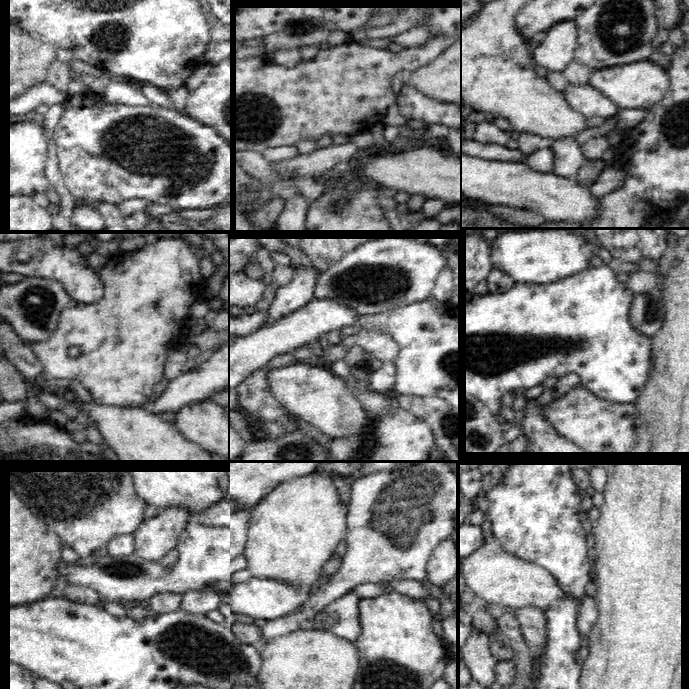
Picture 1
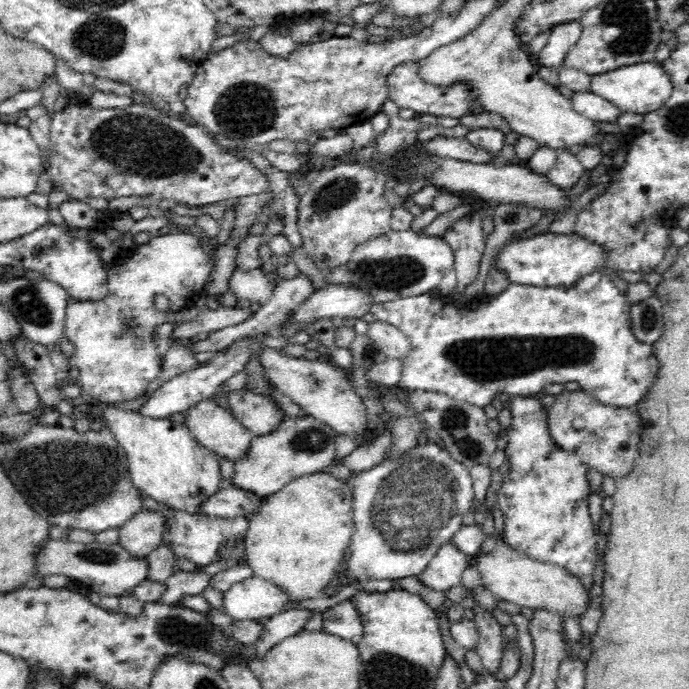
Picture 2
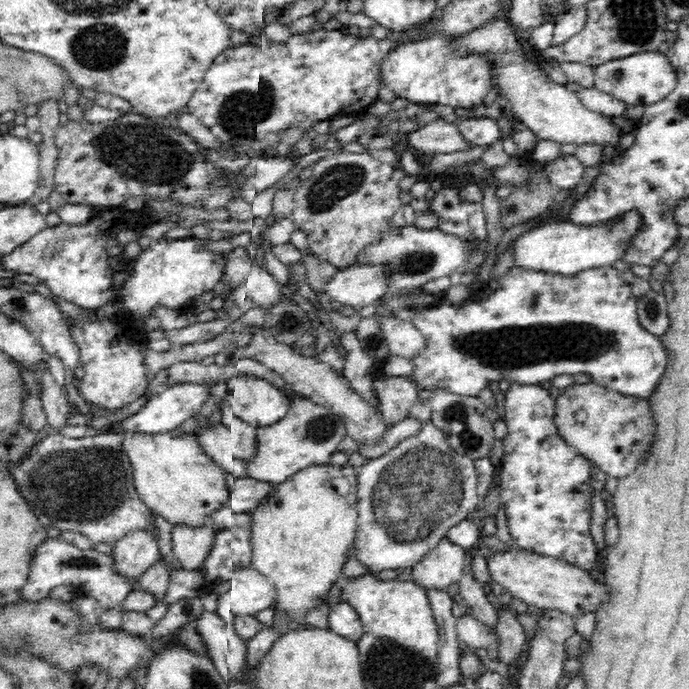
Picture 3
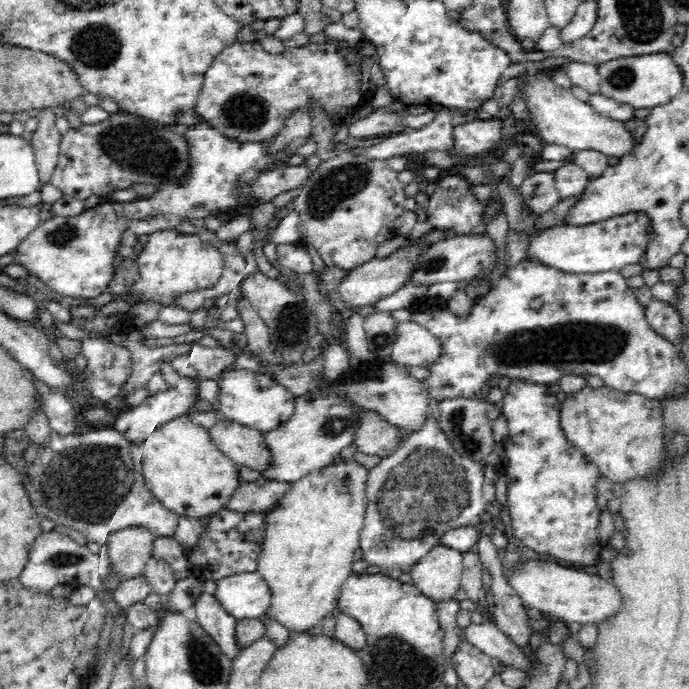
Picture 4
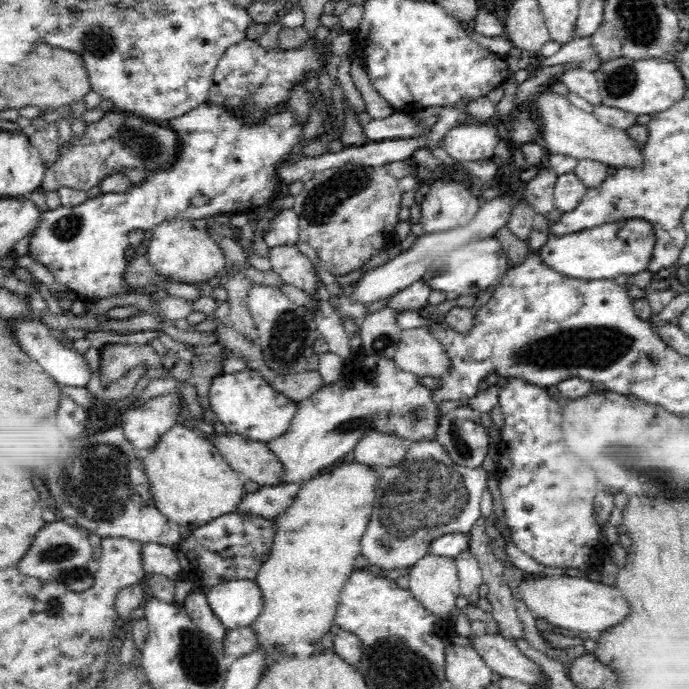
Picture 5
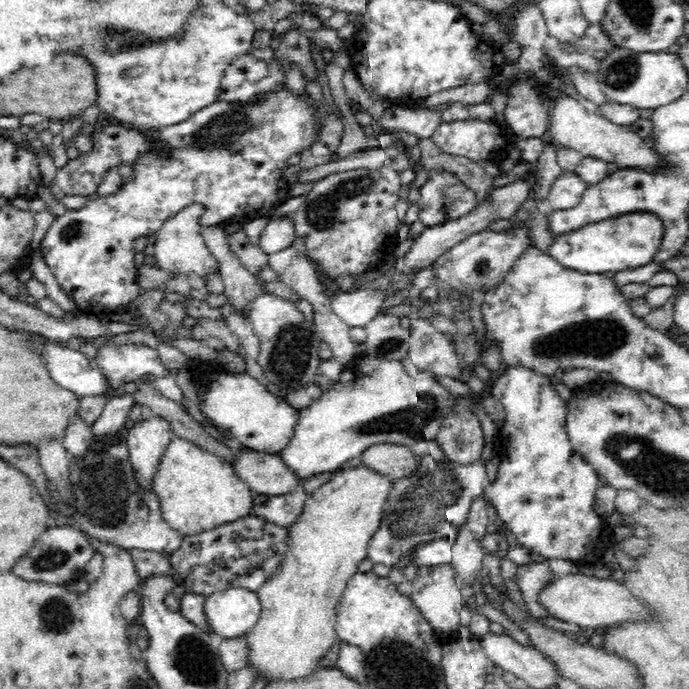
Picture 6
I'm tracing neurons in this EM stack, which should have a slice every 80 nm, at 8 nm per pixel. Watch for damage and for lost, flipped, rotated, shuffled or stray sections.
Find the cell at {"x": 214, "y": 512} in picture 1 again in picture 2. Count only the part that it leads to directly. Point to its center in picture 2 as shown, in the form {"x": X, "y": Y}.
{"x": 230, "y": 501}

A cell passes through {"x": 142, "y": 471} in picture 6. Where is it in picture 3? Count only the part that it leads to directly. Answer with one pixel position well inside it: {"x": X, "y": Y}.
{"x": 165, "y": 411}

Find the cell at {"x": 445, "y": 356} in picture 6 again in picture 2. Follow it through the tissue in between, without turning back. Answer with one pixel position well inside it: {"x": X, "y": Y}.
{"x": 395, "y": 344}

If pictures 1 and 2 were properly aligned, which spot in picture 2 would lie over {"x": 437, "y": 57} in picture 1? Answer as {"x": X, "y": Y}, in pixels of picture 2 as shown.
{"x": 431, "y": 49}

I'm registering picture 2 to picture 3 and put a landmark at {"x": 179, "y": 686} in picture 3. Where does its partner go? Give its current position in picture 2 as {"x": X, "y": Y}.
{"x": 179, "y": 678}

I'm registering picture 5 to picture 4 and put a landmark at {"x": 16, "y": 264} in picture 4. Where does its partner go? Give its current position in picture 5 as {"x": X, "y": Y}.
{"x": 19, "y": 258}

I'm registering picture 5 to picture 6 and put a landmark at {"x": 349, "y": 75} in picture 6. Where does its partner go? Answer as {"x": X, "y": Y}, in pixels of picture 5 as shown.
{"x": 348, "y": 68}

